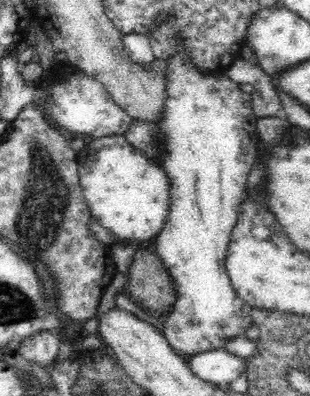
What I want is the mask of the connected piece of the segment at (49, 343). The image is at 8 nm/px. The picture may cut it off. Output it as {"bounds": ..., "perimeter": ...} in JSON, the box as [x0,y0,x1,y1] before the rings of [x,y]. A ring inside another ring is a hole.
{"bounds":[16,333,60,372],"perimeter":[[[34,333],[30,338],[23,339],[16,351],[26,361],[37,363],[49,372],[57,364],[54,359],[58,355],[60,341],[53,333]]]}

